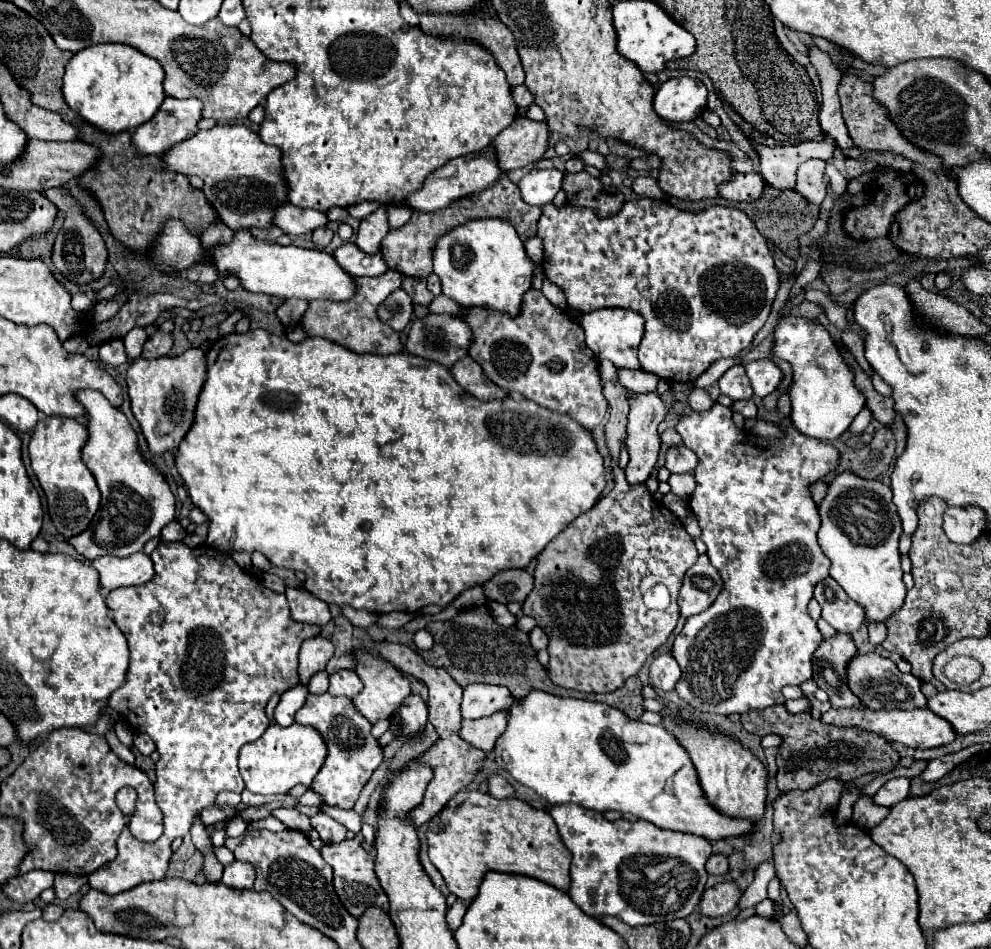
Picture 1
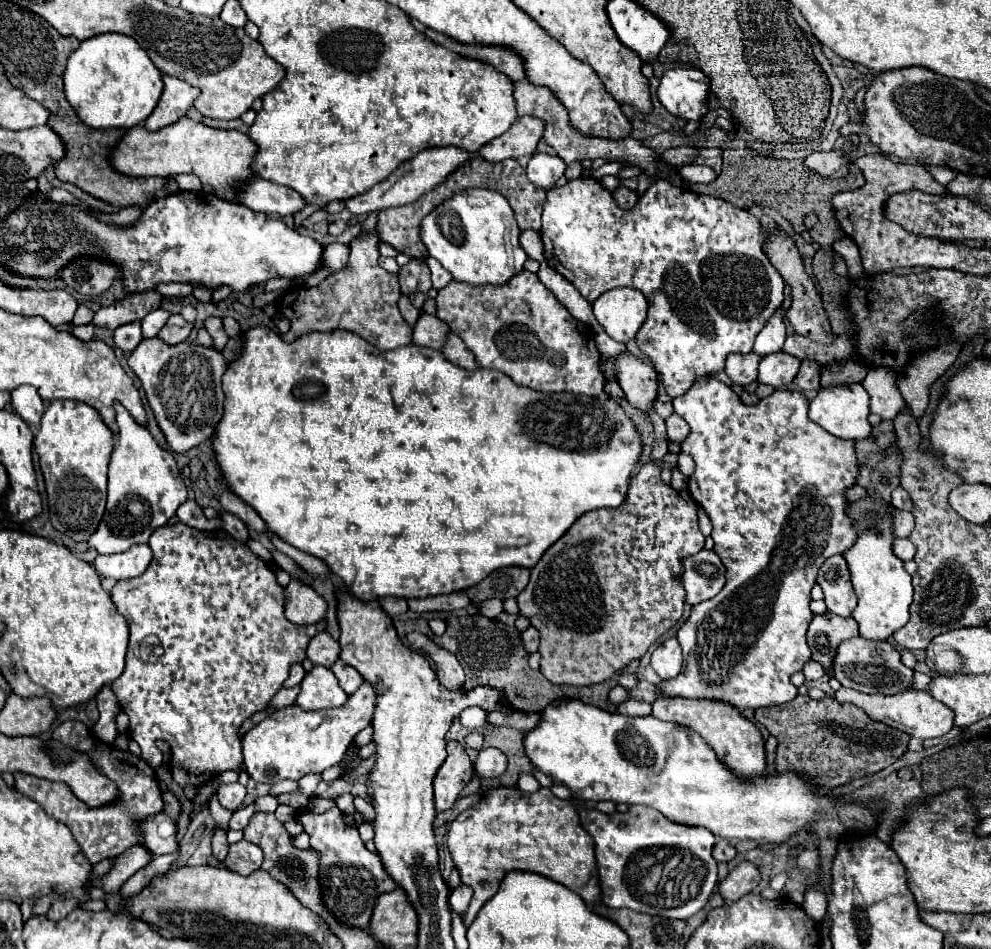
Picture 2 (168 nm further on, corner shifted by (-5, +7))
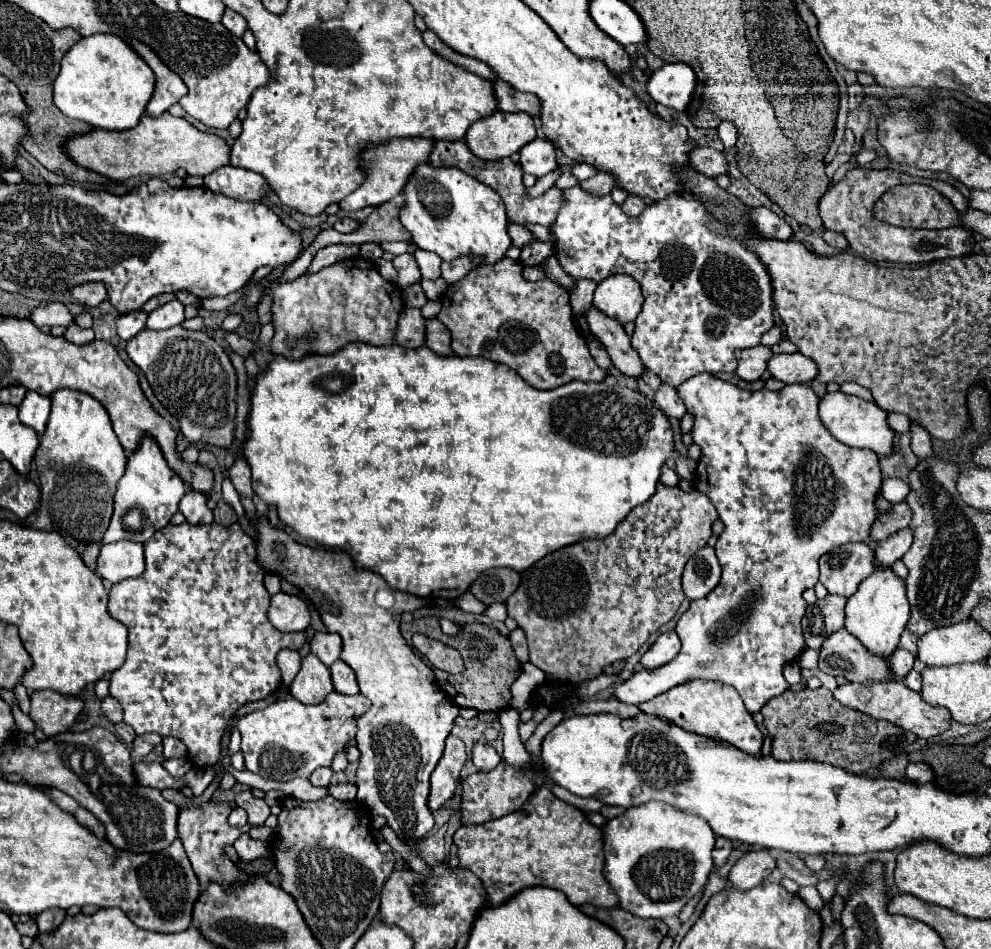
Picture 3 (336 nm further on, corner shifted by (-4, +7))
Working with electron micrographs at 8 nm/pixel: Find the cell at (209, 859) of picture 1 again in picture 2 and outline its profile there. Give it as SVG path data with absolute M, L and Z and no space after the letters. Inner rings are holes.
M217 830L213 836L213 856L217 860L225 860L227 850L229 850L229 842L225 838L225 830Z

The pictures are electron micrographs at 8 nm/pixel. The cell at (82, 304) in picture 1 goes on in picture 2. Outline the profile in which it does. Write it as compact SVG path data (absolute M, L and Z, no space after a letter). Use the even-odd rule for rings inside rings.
M79 305L71 322L72 328L70 331L72 331L72 329L76 326L91 323L93 316L94 316L93 311L91 311L84 305Z

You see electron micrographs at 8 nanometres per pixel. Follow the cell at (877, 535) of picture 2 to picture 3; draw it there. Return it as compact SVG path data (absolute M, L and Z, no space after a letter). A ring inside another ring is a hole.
M876 564L872 576L860 582L860 588L846 602L846 630L854 634L872 654L890 656L900 640L900 634L910 620L910 606L906 600L906 582L900 580L888 566Z

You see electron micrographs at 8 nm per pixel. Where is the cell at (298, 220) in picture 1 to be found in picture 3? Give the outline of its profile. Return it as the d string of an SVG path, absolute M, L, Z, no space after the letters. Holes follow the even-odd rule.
M224 166L204 176L204 186L216 194L224 194L240 202L260 202L272 192L268 180L252 170L242 170L236 166Z

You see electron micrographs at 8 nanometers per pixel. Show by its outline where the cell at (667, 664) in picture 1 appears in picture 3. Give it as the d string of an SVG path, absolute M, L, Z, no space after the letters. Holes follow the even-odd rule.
M674 630L664 632L658 636L658 640L652 644L652 648L640 658L642 666L652 670L652 668L660 668L668 662L672 662L680 652L680 638Z

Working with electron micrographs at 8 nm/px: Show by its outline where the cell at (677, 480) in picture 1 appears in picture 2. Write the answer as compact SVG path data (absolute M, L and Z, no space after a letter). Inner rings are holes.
M681 452L681 454L679 454L679 460L677 460L677 468L689 478L689 476L693 474L693 470L695 470L695 462L693 462L693 458L691 458L689 454Z

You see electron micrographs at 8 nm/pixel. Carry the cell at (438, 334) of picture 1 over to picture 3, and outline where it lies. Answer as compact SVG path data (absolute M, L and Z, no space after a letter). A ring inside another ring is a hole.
M404 308L400 314L400 320L398 320L396 344L404 346L404 348L424 346L424 322L426 322L426 318L422 316L420 310Z

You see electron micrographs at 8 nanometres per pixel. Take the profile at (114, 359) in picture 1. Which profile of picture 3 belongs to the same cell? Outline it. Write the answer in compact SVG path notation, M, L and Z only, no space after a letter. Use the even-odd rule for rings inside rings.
M134 310L134 312L126 312L122 314L118 320L116 320L116 326L118 326L118 336L122 340L132 340L144 326L146 326L146 312L140 312L140 310Z

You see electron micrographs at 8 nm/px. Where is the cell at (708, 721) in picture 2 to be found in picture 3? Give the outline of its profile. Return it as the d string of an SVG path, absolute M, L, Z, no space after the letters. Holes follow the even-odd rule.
M690 680L686 684L680 684L678 688L672 688L648 702L638 704L638 708L644 714L664 718L688 732L704 734L714 740L724 740L742 752L750 756L760 756L762 748L762 732L758 730L752 716L746 712L742 698L732 686L720 684L720 682L708 682L708 680Z

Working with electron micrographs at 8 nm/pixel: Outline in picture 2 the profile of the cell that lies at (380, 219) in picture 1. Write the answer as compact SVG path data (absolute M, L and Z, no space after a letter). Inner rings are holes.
M375 232L369 236L355 238L351 242L347 266L343 270L331 274L317 286L287 290L281 296L279 310L291 322L291 328L281 338L293 342L303 334L331 332L341 328L361 336L369 344L377 346L381 352L411 344L411 326L403 320L397 308L397 300L401 296L397 274L389 274L379 266L378 244Z

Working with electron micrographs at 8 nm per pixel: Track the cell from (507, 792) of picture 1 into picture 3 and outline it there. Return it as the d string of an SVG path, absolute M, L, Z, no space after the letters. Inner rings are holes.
M478 742L472 752L472 762L480 772L488 772L500 764L500 756L488 742Z

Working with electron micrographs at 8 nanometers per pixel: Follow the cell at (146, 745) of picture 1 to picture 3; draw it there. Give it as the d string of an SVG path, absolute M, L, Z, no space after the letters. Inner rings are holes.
M163 737L163 755L166 759L182 758L187 755L186 746L177 738Z

